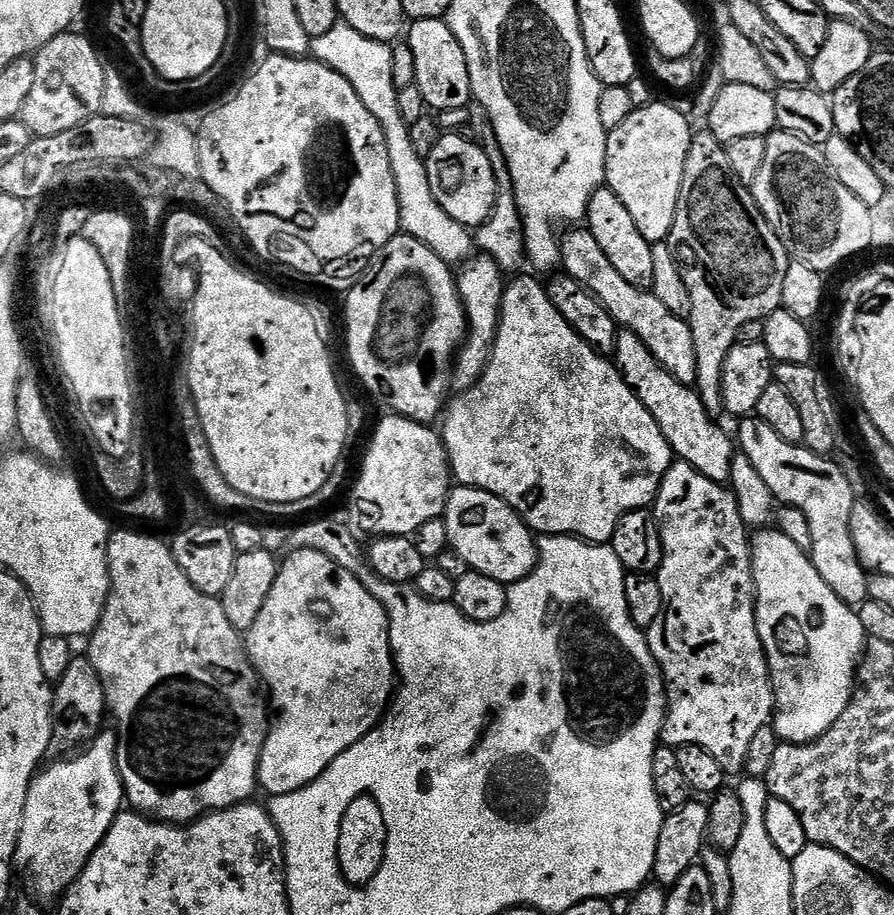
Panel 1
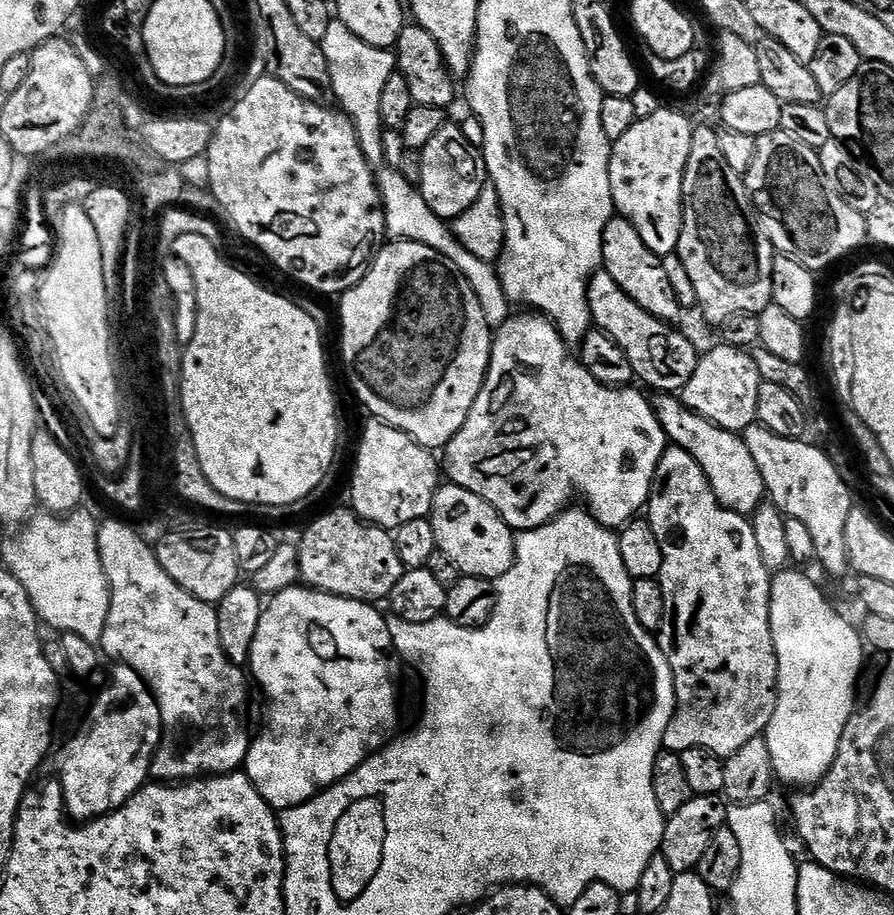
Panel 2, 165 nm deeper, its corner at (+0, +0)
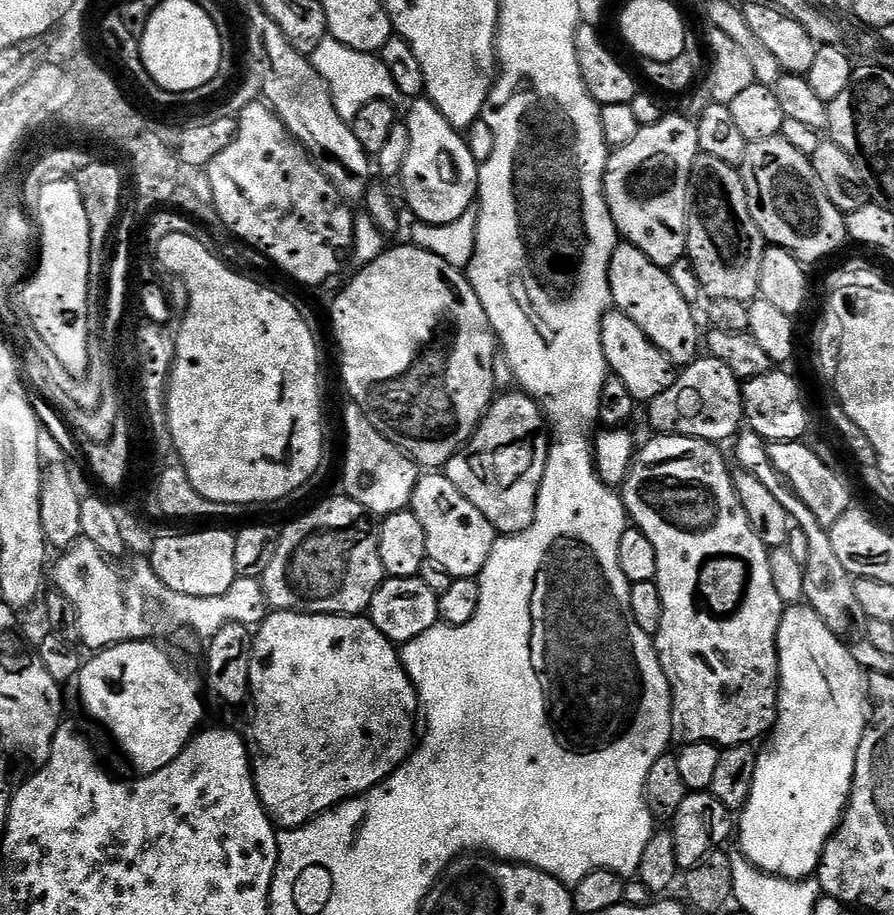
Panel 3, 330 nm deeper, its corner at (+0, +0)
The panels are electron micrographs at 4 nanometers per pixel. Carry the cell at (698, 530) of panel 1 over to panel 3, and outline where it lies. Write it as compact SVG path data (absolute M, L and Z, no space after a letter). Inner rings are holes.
M667 434L653 435L653 440L648 445L641 447L636 453L635 460L632 461L632 468L628 472L628 476L624 479L622 485L622 499L624 508L629 514L631 523L642 530L642 534L646 534L646 538L650 538L650 542L654 545L654 554L658 554L658 574L656 575L656 585L662 594L662 626L655 634L654 643L656 652L660 656L660 665L668 679L668 685L672 687L672 738L677 745L683 746L693 744L694 742L710 742L721 746L731 745L751 745L756 739L767 737L772 729L776 726L776 718L778 715L778 693L780 691L780 651L776 648L776 639L778 638L778 630L780 629L780 620L784 616L785 604L782 598L778 598L778 590L774 590L774 574L770 574L770 566L772 565L772 557L769 549L765 548L764 543L758 538L758 534L754 534L754 530L750 526L750 518L746 518L746 510L742 510L742 502L736 493L736 487L732 481L733 469L728 468L728 464L724 461L724 456L719 452L717 445L711 440L699 440L698 438L690 438L689 436L670 436Z

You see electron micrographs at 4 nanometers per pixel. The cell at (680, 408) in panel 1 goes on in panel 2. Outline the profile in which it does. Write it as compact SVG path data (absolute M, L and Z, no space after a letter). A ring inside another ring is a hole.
M656 394L651 397L651 402L669 441L675 447L686 450L686 454L690 454L690 458L702 466L702 474L706 474L716 501L726 510L745 518L757 512L766 500L762 470L758 470L758 465L754 463L750 446L746 446L743 435L722 430L722 426L714 426L714 422L702 418L697 412L691 412L679 395Z

